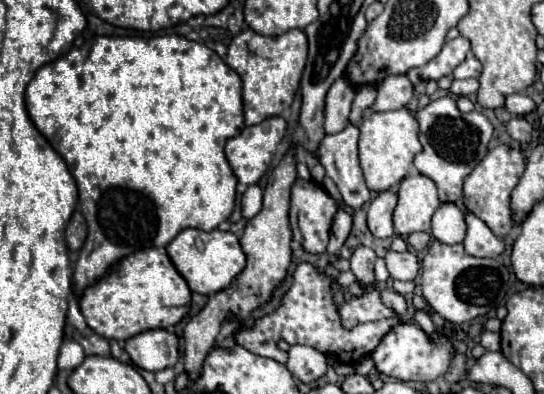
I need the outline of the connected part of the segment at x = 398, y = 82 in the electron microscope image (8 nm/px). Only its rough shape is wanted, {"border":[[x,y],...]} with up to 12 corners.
{"border":[[388,76],[372,112],[398,110],[412,98],[406,76]]}

